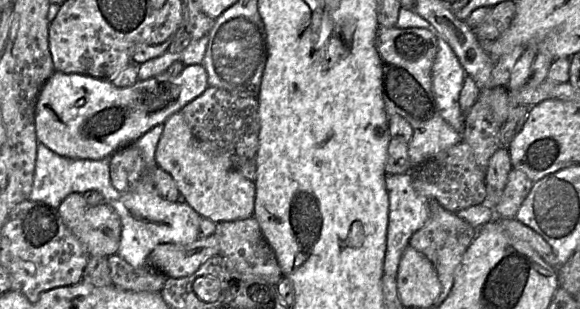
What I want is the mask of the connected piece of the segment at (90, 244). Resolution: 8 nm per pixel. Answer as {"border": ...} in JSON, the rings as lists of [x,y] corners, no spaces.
{"border":[[[72,193],[62,201],[58,211],[64,224],[83,245],[90,257],[110,257],[118,254],[122,224],[119,215],[109,205],[102,203],[90,206],[83,194]]]}

